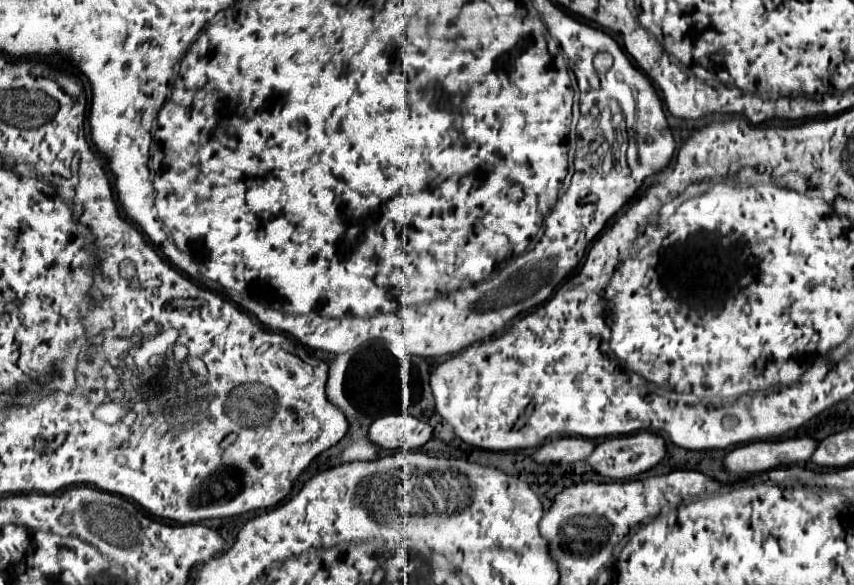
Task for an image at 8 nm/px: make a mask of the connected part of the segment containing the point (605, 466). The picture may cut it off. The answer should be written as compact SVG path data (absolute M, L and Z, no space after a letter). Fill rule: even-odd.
M639 432L633 436L617 436L617 438L607 438L607 440L599 442L595 446L595 450L585 458L585 462L605 478L623 480L623 478L631 478L631 476L637 476L641 472L647 472L663 456L665 456L663 438L657 434L651 434L651 432Z

